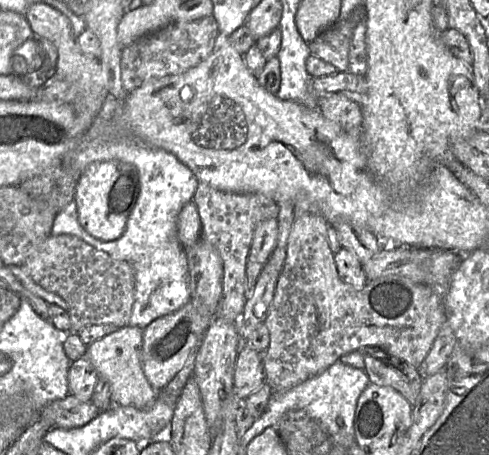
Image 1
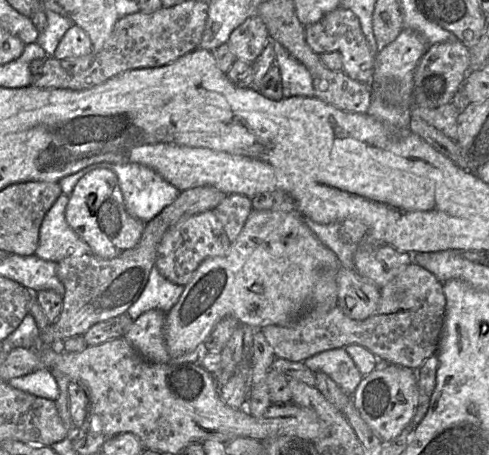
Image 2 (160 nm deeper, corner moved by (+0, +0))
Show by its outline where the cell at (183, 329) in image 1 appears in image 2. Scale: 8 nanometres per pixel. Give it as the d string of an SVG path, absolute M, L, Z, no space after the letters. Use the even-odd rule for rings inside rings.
M294 201L292 210L267 211L253 209L237 239L235 242L230 244L228 252L222 256L209 257L205 259L199 265L189 283L185 285L184 292L179 300L172 307L172 309L165 314L164 336L171 359L181 357L194 351L199 351L215 325L227 316L236 318L242 324L262 329L268 325L285 325L294 321L305 312L310 303L336 302L336 300L338 300L338 271L340 270L340 267L341 265L336 254L331 249L326 247L305 224L304 216L299 212Z

